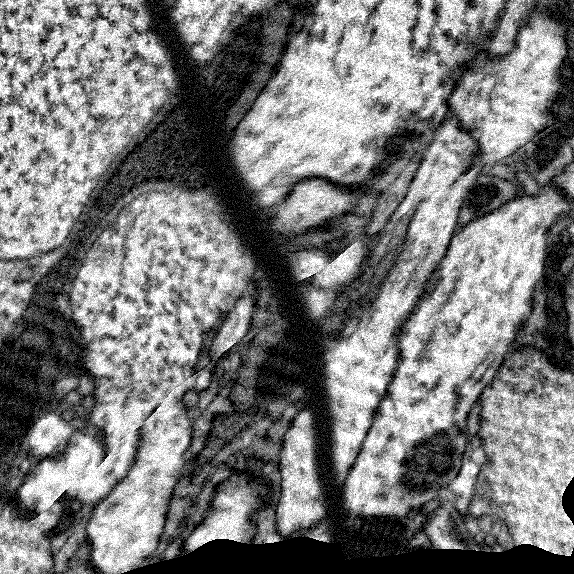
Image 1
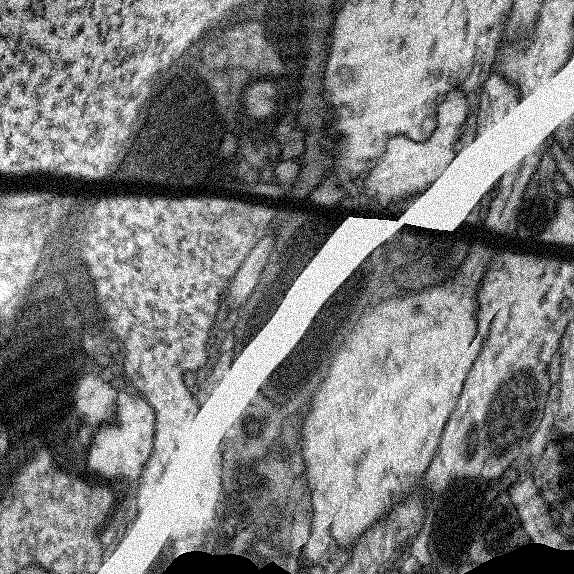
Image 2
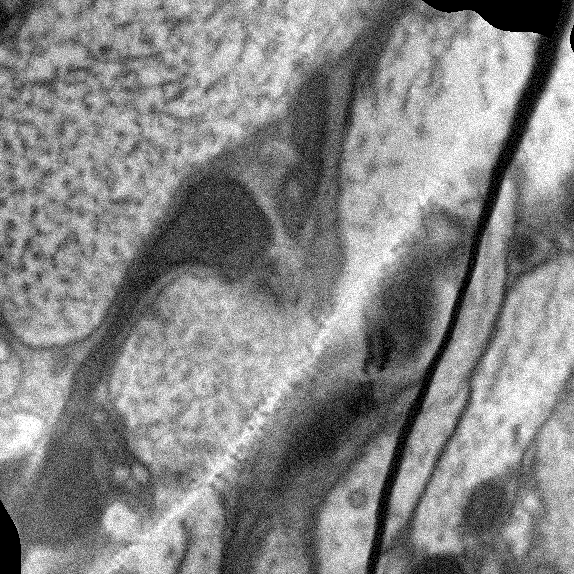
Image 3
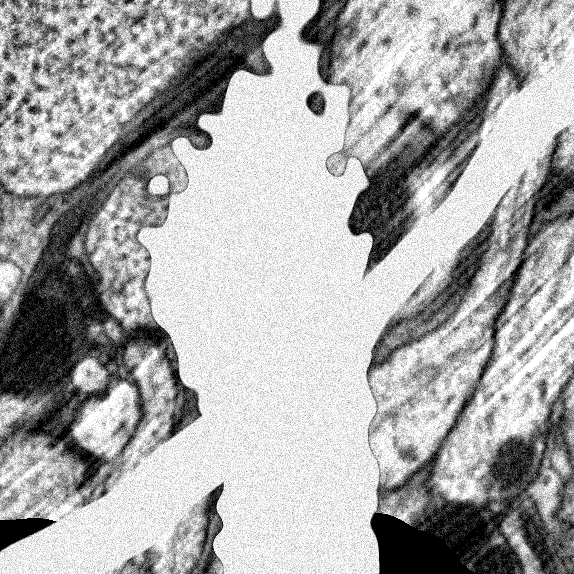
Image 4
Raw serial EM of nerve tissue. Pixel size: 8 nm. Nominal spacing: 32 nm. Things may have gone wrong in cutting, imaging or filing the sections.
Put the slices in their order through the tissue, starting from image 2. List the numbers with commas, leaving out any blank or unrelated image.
2, 1, 3, 4

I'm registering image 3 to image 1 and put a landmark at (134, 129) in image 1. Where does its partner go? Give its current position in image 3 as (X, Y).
(156, 212)

